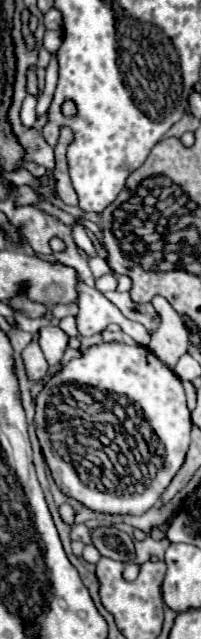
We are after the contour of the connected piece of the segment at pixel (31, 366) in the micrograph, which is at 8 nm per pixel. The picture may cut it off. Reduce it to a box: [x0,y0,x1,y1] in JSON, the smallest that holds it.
[22,333,48,381]

